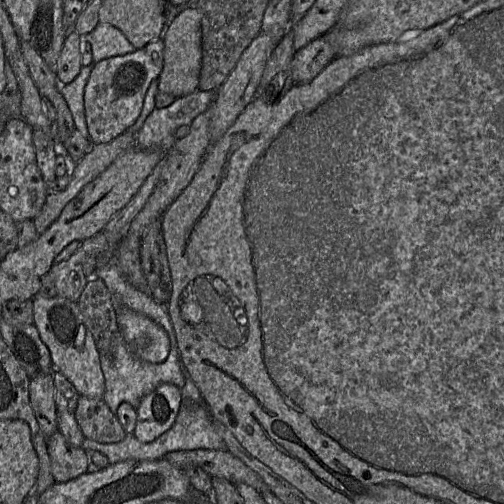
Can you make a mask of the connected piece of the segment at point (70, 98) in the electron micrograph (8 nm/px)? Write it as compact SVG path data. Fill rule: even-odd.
M93 65L82 66L80 73L71 83L60 85L59 88L71 111L76 129L85 137L89 135L84 110L84 90Z

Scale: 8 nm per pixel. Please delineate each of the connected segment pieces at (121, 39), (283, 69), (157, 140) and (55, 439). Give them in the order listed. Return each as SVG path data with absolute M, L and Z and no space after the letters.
M98 23L92 32L80 35L80 40L91 44L94 63L136 51L118 28L107 23Z
M291 29L284 35L270 55L257 86L255 97L274 103L285 95L294 85L291 62L295 53Z
M197 90L177 98L164 108L155 108L146 118L136 135L136 146L140 149L158 149L163 153L172 149L178 127L188 125L201 113L210 108L215 91Z
M60 431L47 438L55 483L64 483L86 473L90 462L89 452L69 443Z

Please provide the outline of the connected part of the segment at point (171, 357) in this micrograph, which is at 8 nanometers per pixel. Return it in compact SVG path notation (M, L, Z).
M120 332L113 341L113 352L101 352L100 363L105 380L103 399L114 414L123 402L128 402L137 409L142 399L160 384L171 383L179 388L184 387L187 378L181 363L176 335L172 335L169 339L170 352L161 363L150 363L136 357L128 348Z

